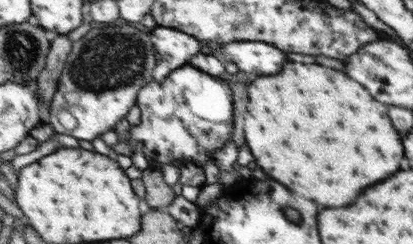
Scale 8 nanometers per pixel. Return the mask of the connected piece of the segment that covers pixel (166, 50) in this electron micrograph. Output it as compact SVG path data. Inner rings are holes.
M156 26L153 39L158 50L158 67L153 79L160 84L172 70L189 65L194 56L202 52L200 39L174 28Z

